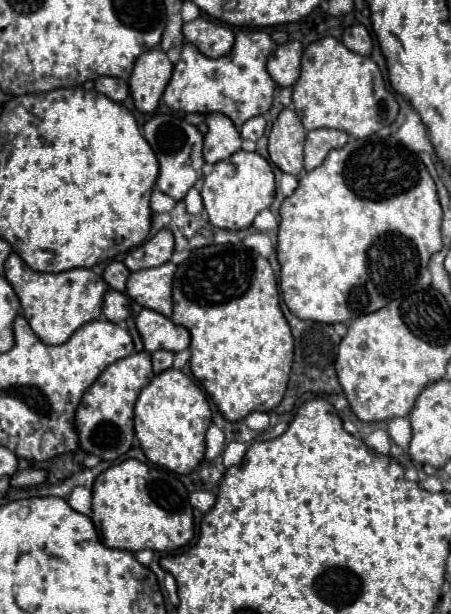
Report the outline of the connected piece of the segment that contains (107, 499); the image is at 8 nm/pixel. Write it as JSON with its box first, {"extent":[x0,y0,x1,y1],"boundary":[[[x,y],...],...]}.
{"extent":[93,460,193,552],"boundary":[[[125,460],[117,466],[107,468],[101,472],[93,486],[93,524],[101,542],[109,548],[119,550],[159,550],[159,552],[173,552],[185,546],[193,538],[193,508],[189,504],[189,492],[185,490],[183,482],[177,480],[169,470],[149,468],[139,460]]]}

